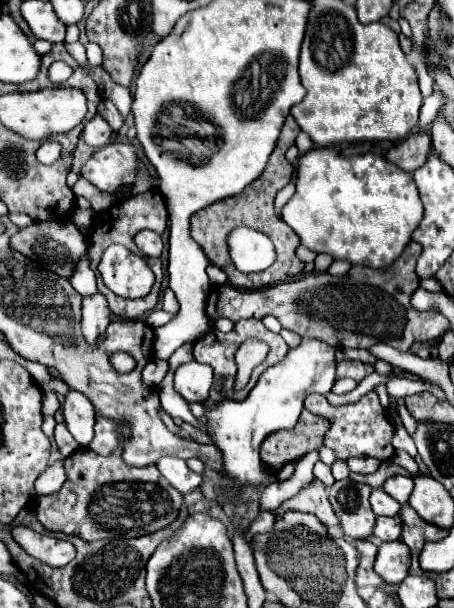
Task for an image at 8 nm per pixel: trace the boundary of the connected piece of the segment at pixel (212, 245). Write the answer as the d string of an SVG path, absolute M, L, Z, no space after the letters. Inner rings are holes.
M288 115L286 121L284 121L284 127L282 127L282 133L278 137L278 143L276 143L276 149L272 151L272 157L268 159L268 165L264 169L264 173L252 181L252 185L248 185L248 189L244 189L244 193L236 195L236 197L226 197L224 201L216 201L216 205L210 205L208 209L202 209L200 213L196 213L196 217L192 217L192 227L190 227L190 235L192 239L202 247L202 251L206 253L206 257L210 259L212 265L220 267L226 275L228 275L228 283L234 285L234 287L242 287L242 289L260 289L260 287L268 287L268 285L276 285L280 281L290 281L294 277L298 277L304 269L304 261L298 259L296 255L296 247L300 245L298 241L298 235L288 229L288 225L284 221L280 221L274 213L274 197L276 193L290 183L292 179L292 173L294 173L294 167L286 161L284 153L286 149L294 143L296 135L300 133L300 127L296 125L296 121ZM236 225L246 225L246 227L252 227L252 229L258 229L262 231L264 235L270 237L270 241L274 243L276 247L276 253L278 253L278 261L262 271L262 273L252 273L252 275L244 275L240 273L238 269L234 269L232 261L230 261L230 255L228 255L228 245L226 245L226 239L228 239L228 233L236 227Z

